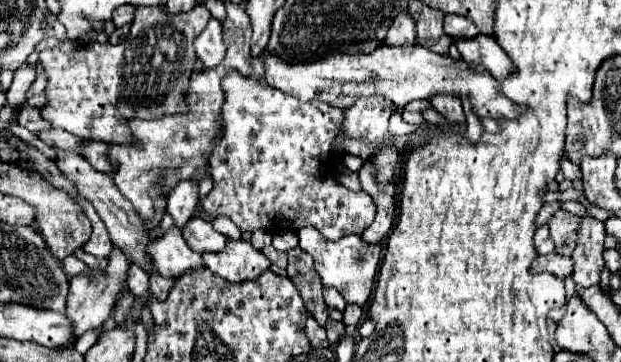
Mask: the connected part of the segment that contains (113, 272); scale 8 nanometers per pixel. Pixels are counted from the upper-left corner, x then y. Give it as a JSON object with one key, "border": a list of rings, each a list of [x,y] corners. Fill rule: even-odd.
{"border":[[[114,248],[108,256],[108,268],[104,272],[94,270],[92,278],[90,276],[70,278],[70,290],[68,290],[68,298],[66,298],[66,318],[72,322],[74,338],[80,338],[88,330],[102,328],[102,324],[108,320],[110,310],[116,302],[116,294],[120,292],[120,288],[126,280],[128,268],[130,268],[130,260],[118,248]]]}

